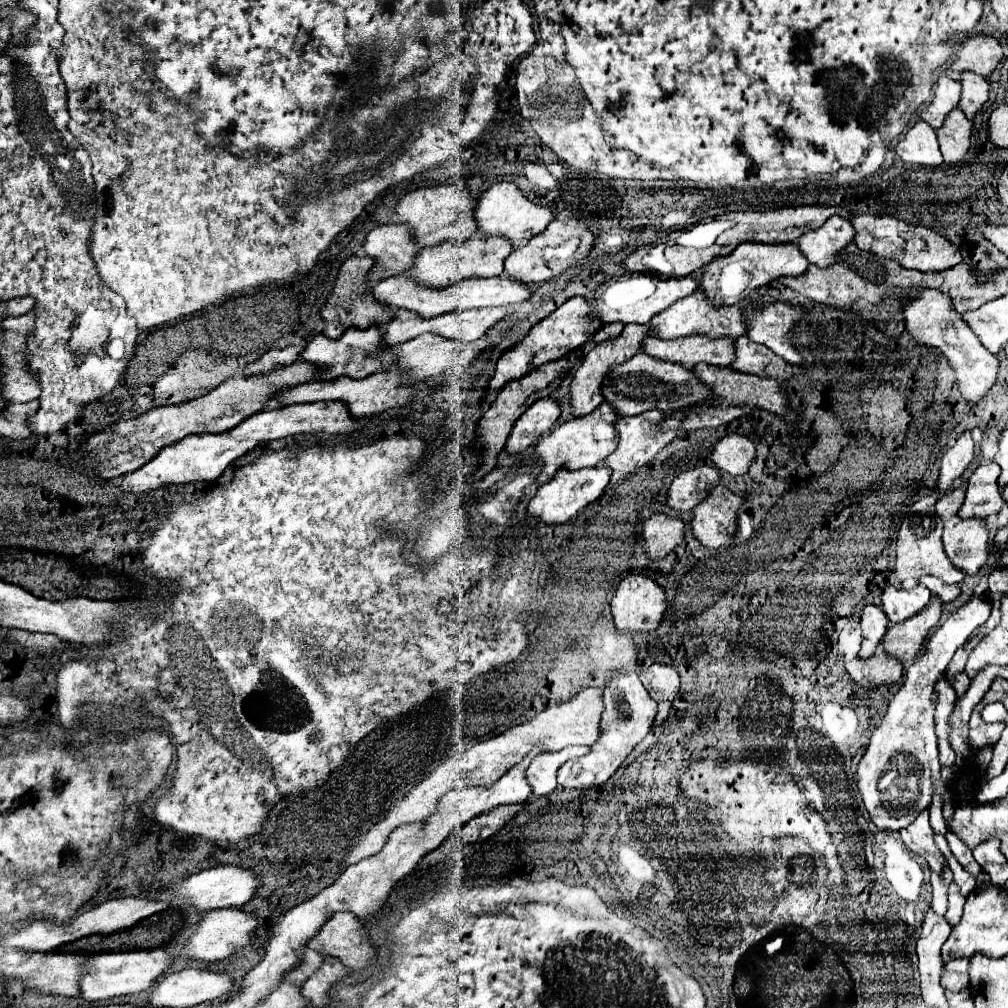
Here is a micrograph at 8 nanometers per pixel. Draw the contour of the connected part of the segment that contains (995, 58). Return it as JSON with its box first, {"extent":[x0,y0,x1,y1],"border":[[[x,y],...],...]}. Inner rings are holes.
{"extent":[944,35,1002,81],"border":[[[978,35],[966,39],[956,53],[956,61],[944,71],[950,79],[960,81],[964,71],[974,71],[982,77],[990,77],[1002,61],[1000,41],[992,35]]]}

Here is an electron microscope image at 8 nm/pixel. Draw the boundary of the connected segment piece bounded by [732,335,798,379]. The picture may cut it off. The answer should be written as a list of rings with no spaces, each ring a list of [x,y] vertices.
[[[746,335],[736,339],[736,361],[732,363],[732,369],[774,379],[790,379],[798,373],[768,347],[750,341]]]

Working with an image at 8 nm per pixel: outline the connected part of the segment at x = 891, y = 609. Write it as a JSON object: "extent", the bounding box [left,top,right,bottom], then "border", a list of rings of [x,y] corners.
{"extent":[882,583,930,623],"border":[[[920,583],[914,589],[898,589],[886,585],[882,593],[882,609],[888,615],[890,623],[900,623],[916,615],[916,611],[924,609],[928,601],[930,601],[930,591]]]}

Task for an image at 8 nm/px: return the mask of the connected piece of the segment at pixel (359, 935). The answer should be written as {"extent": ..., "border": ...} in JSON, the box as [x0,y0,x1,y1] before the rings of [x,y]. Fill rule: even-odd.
{"extent":[308,913,378,971],"border":[[[334,913],[308,947],[320,955],[340,959],[354,971],[376,965],[378,961],[368,929],[352,913]]]}

